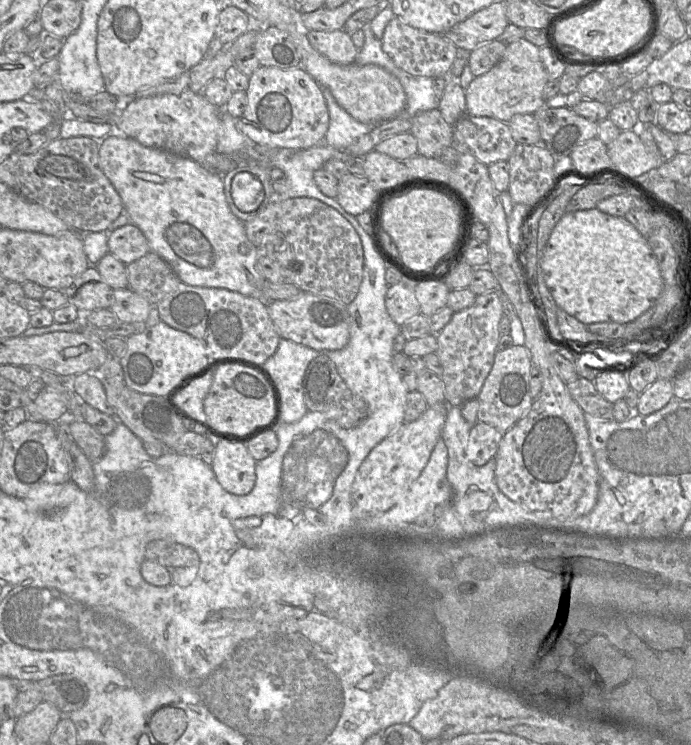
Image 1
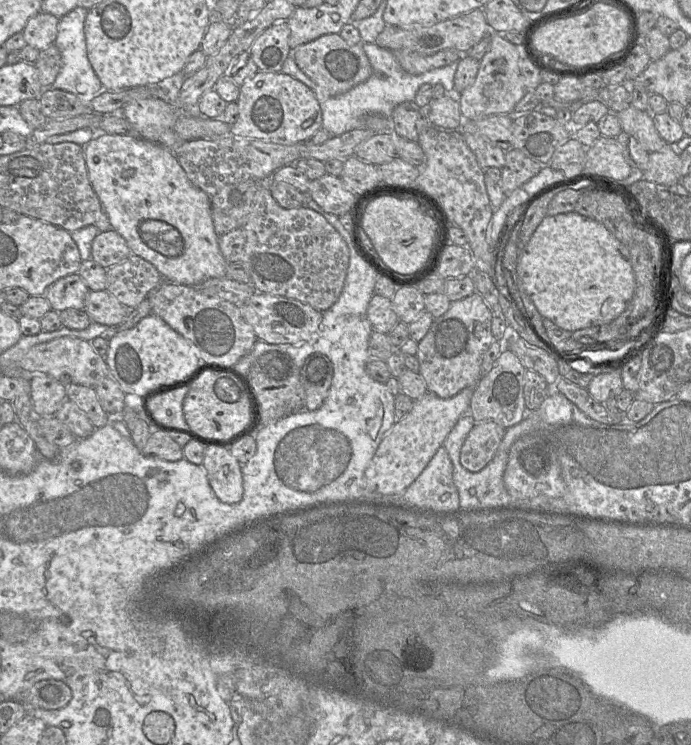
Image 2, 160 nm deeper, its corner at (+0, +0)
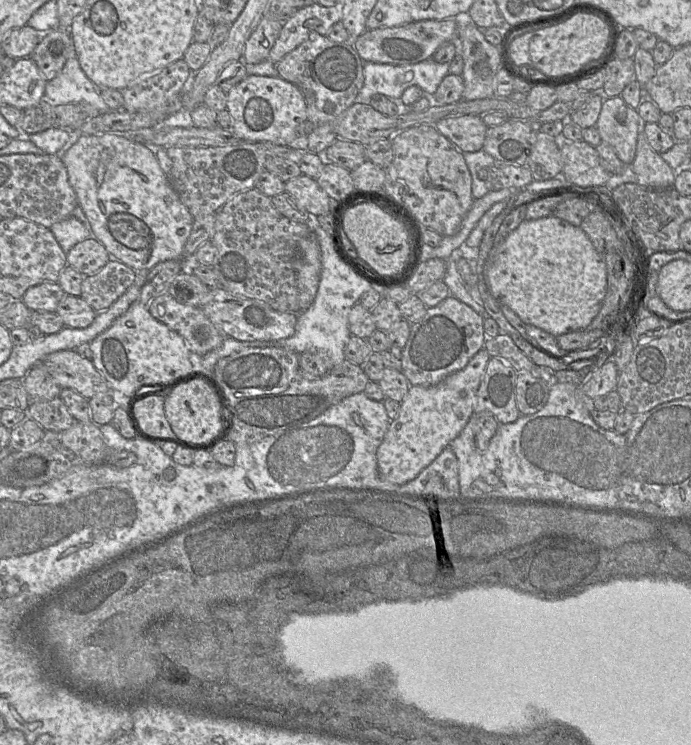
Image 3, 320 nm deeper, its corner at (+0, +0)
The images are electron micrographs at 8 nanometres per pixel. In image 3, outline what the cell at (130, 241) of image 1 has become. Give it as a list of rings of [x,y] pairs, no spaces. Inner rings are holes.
[[[89,237],[76,244],[67,253],[67,265],[83,275],[97,273],[110,259],[107,249],[95,237]]]

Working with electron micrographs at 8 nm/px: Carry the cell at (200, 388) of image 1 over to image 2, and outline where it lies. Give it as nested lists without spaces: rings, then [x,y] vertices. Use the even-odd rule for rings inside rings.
[[[188,387],[178,388],[148,398],[146,401],[148,415],[163,428],[176,432],[190,430],[183,412],[183,402],[188,390]]]

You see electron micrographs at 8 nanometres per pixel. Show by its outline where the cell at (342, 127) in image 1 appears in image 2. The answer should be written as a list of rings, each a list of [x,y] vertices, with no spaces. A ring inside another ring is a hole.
[[[363,43],[361,45],[371,63],[373,75],[366,82],[357,85],[342,95],[332,96],[313,82],[297,66],[292,54],[286,59],[281,70],[282,73],[299,80],[314,92],[322,111],[322,128],[332,136],[339,136],[355,129],[361,129],[364,125],[364,117],[367,115],[378,114],[390,118],[399,104],[414,102],[419,88],[424,84],[433,86],[441,84],[447,93],[454,93],[454,76],[458,62],[453,62],[442,68],[432,69],[423,74],[412,75],[401,67],[392,51],[379,47],[375,43]]]

